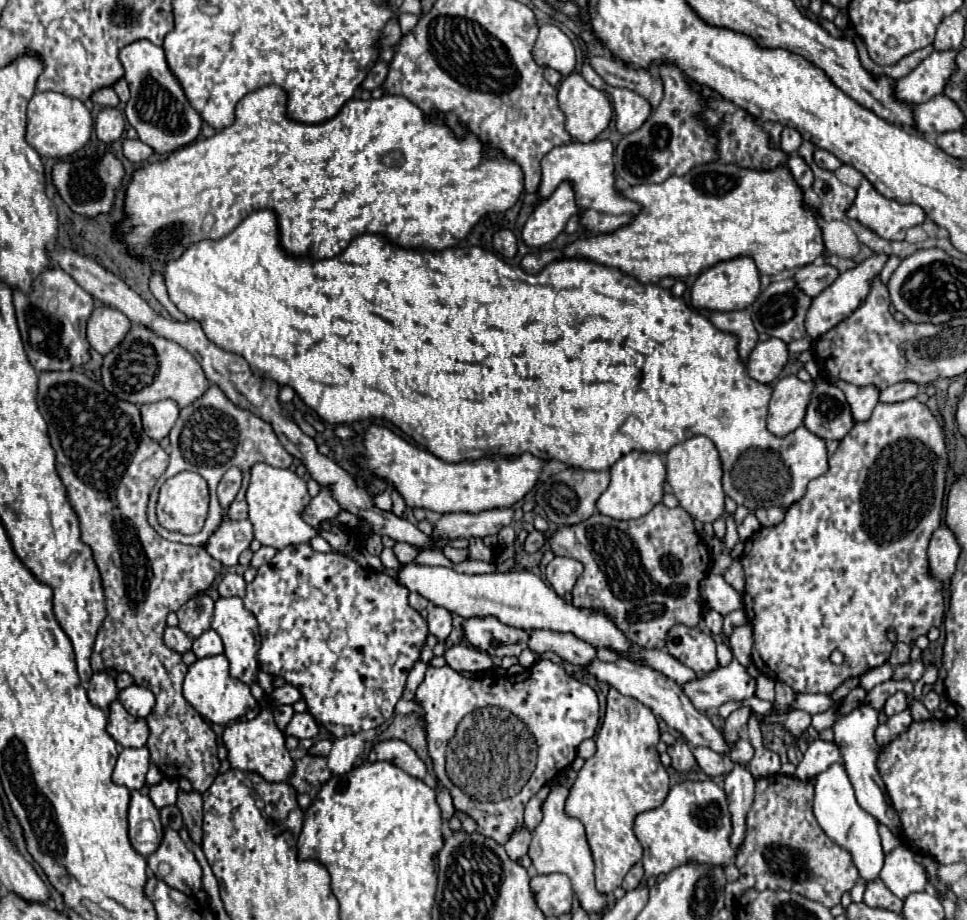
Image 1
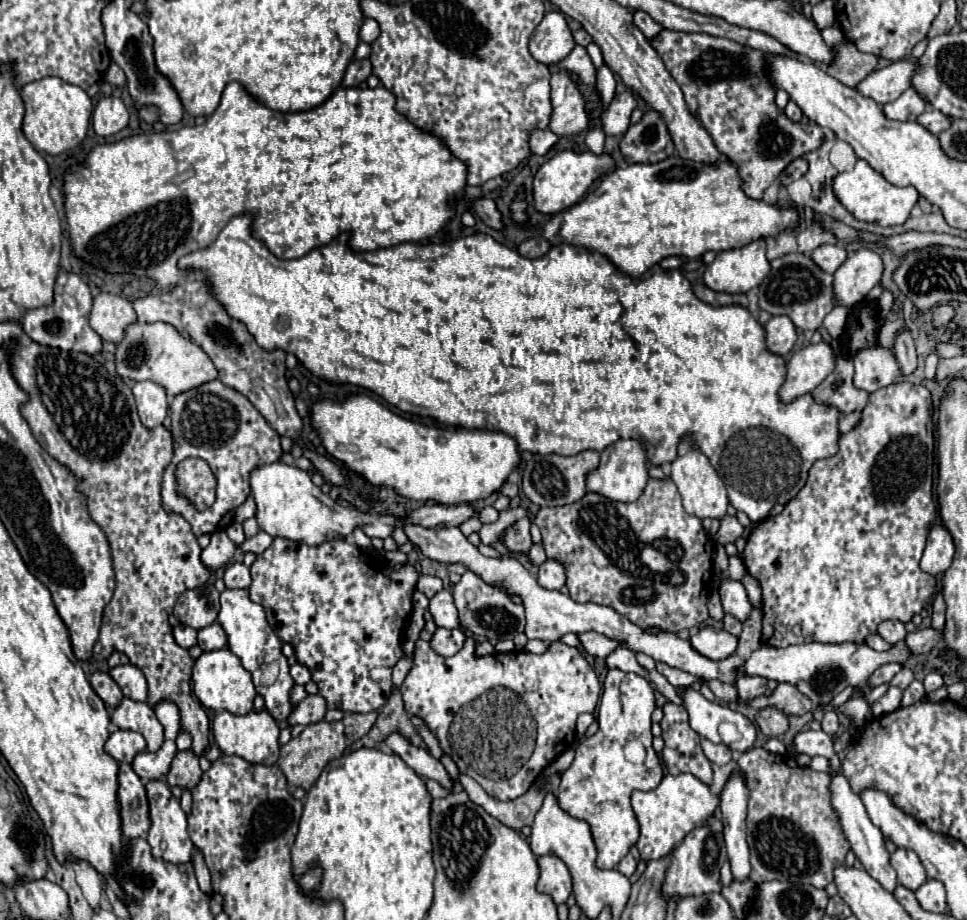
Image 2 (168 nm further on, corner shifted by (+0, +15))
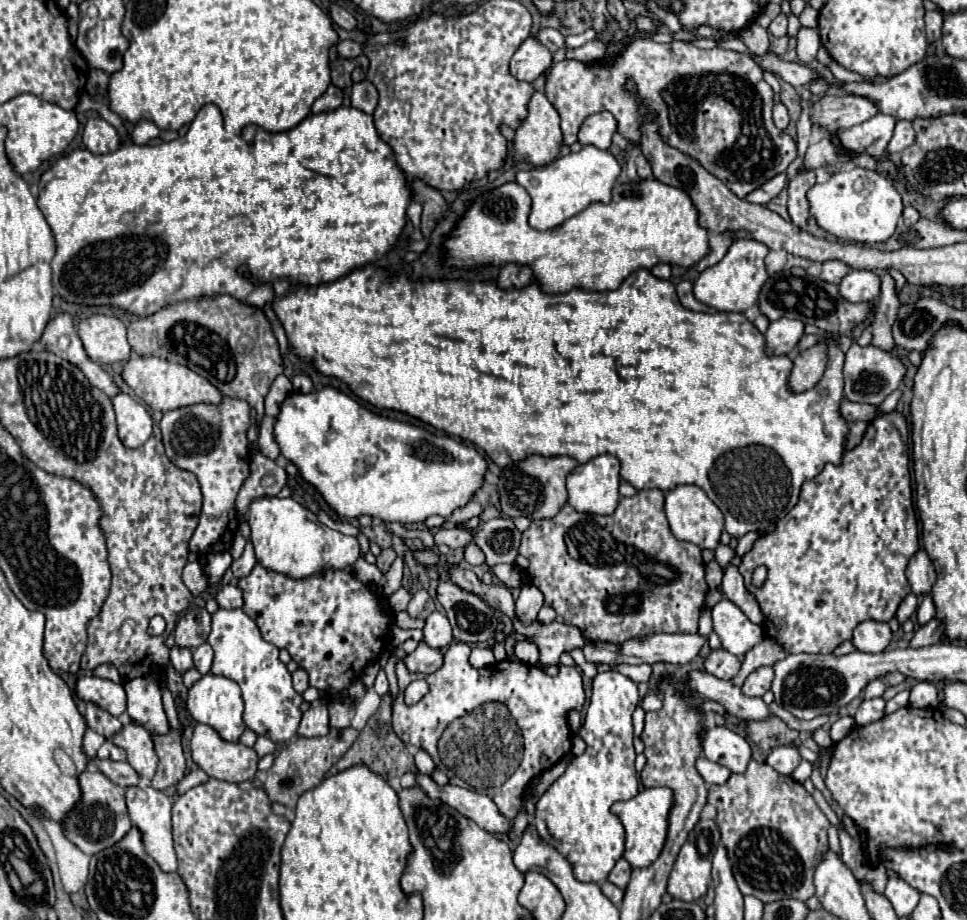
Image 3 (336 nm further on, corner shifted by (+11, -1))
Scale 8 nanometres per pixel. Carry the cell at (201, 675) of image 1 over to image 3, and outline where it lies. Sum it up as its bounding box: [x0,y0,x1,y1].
[186,674,246,742]

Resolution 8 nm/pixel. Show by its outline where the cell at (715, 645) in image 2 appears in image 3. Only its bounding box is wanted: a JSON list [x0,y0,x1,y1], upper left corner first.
[704,648,742,680]

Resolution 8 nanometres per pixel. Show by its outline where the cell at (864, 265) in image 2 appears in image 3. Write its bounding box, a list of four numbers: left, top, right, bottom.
[840,270,880,302]

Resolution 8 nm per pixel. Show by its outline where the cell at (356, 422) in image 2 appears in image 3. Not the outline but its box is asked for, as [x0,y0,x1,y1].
[274,386,488,524]

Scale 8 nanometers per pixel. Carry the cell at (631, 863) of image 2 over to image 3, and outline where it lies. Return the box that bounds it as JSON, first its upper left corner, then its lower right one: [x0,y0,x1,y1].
[608,858,632,890]

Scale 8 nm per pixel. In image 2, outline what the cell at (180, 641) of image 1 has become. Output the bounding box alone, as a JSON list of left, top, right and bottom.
[173,624,197,648]

